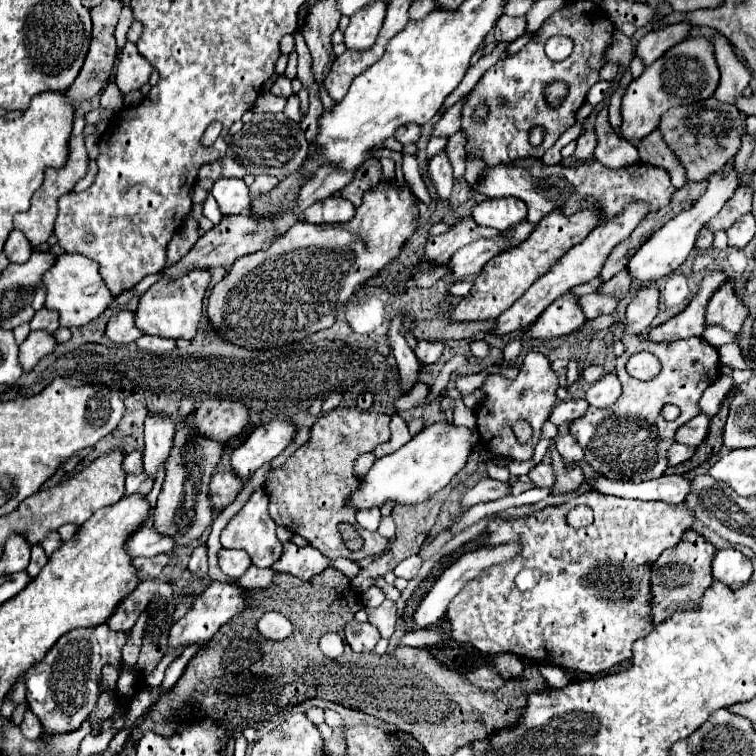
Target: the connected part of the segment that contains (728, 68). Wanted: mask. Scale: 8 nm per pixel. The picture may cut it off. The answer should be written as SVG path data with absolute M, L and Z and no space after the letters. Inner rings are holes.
M721 34L715 36L715 60L721 72L721 80L713 96L723 104L735 104L735 100L741 98L741 92L749 86L751 72L735 56L731 44Z

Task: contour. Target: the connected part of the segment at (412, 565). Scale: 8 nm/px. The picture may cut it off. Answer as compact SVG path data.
M411 556L411 558L405 558L393 572L395 572L399 578L411 580L411 578L417 576L419 568L421 568L421 558L419 558L419 556Z

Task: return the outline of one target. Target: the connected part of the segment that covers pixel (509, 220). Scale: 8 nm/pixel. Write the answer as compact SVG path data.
M513 196L489 198L473 208L473 220L479 226L489 226L499 232L505 232L515 224L527 220L527 206Z

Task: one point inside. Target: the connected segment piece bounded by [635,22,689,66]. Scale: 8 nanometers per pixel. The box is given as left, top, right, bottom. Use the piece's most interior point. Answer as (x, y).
(653, 45)

